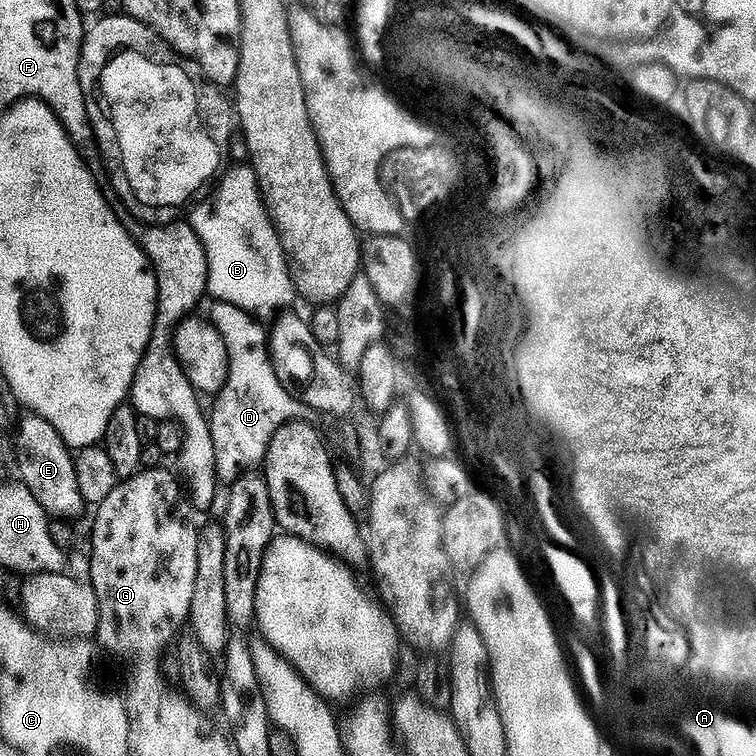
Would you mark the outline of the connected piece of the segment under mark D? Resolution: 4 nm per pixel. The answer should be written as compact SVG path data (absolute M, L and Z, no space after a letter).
M219 302L212 304L211 323L225 340L230 372L224 389L210 410L209 424L214 438L215 458L220 462L220 475L230 484L243 472L257 471L266 461L276 431L305 416L305 403L296 400L271 361L268 332L263 323L247 310Z

